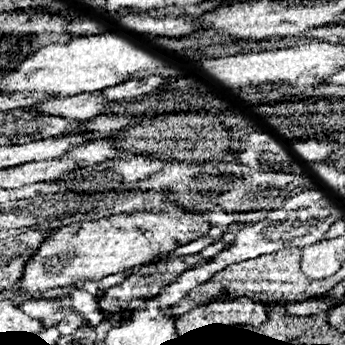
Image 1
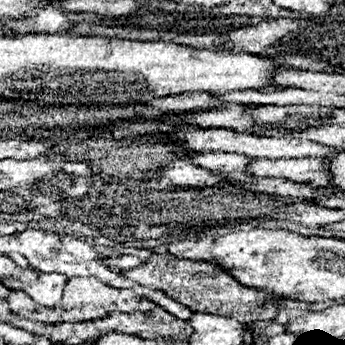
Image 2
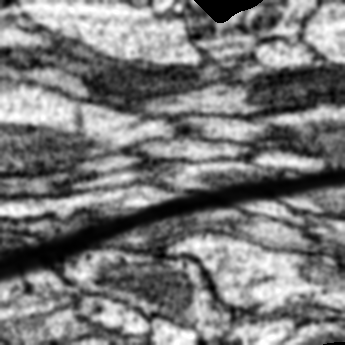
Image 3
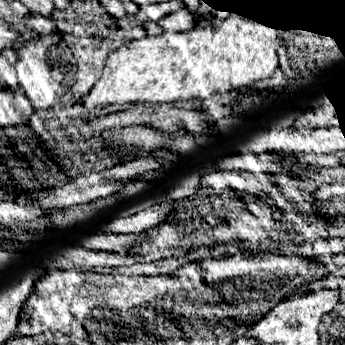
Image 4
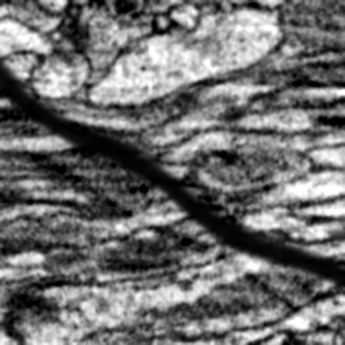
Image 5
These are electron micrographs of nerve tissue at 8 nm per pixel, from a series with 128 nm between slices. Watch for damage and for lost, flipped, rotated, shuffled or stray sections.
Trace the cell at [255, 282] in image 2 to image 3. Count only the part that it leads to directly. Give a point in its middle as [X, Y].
[271, 280]

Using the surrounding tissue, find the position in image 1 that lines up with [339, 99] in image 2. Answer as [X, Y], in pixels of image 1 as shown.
[9, 102]

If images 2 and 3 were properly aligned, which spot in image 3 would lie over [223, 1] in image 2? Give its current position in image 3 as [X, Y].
[196, 53]

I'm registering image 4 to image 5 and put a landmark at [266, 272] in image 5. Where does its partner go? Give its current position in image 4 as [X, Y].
[214, 300]

